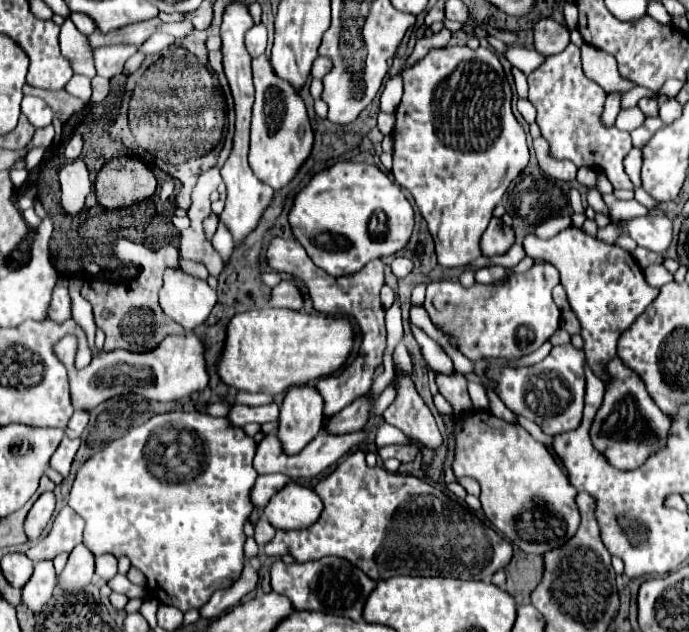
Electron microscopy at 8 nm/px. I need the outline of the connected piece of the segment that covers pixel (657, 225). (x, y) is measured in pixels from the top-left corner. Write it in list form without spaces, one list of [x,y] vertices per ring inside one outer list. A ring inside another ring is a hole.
[[[637,216],[623,222],[627,234],[643,248],[663,252],[671,244],[671,220],[667,216]]]

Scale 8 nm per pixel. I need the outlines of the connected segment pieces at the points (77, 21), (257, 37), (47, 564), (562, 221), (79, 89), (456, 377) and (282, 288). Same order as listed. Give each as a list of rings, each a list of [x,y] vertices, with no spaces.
[[[71,13],[70,19],[77,29],[83,34],[90,35],[97,30],[95,22],[93,22],[93,20],[91,20],[91,18],[89,18],[86,14]]]
[[[255,24],[247,34],[245,34],[245,46],[247,46],[247,52],[251,54],[251,58],[259,56],[265,52],[265,46],[267,46],[267,30],[263,24]]]
[[[39,560],[35,564],[35,572],[31,580],[23,586],[23,602],[35,612],[41,614],[47,602],[53,596],[53,586],[55,586],[55,570],[51,560]]]
[[[559,216],[559,218],[547,220],[547,222],[543,222],[541,226],[537,226],[537,228],[535,228],[535,234],[537,234],[539,238],[551,238],[551,236],[559,234],[561,230],[565,230],[565,228],[569,228],[569,226],[573,226],[571,216]]]
[[[75,74],[75,76],[67,82],[65,90],[67,90],[71,96],[75,96],[75,98],[79,98],[79,100],[83,100],[83,102],[87,104],[89,98],[91,98],[91,80],[89,80],[87,76],[77,76],[77,74]]]
[[[439,372],[435,382],[439,392],[445,396],[445,400],[453,406],[455,416],[463,416],[463,414],[469,414],[469,410],[473,410],[473,404],[467,394],[467,380],[461,372],[453,372],[453,374]]]
[[[283,280],[275,288],[271,288],[271,294],[269,294],[269,302],[267,304],[269,306],[275,306],[275,308],[301,310],[303,308],[303,298],[299,294],[299,288],[293,282]]]

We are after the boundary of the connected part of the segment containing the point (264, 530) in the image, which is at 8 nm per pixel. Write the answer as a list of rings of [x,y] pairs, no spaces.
[[[259,520],[255,524],[255,540],[259,546],[263,546],[263,542],[269,542],[273,538],[273,534],[275,534],[275,528],[267,520]]]

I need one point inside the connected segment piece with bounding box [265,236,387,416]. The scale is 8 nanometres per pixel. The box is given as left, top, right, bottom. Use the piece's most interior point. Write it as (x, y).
(357, 296)

